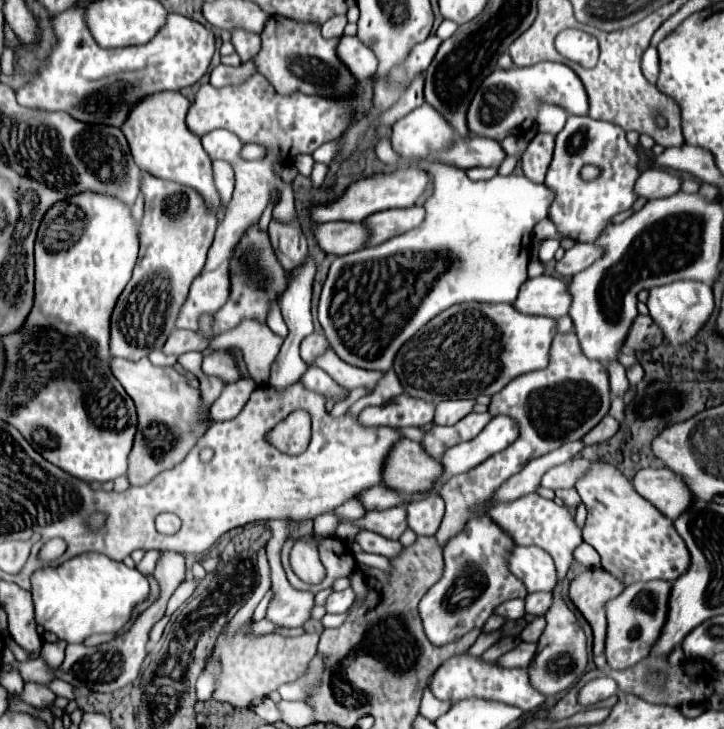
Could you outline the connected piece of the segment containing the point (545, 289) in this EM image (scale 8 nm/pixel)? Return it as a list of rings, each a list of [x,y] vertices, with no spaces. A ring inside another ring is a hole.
[[[543,274],[523,282],[513,306],[523,314],[559,318],[569,310],[569,292],[559,278]]]

